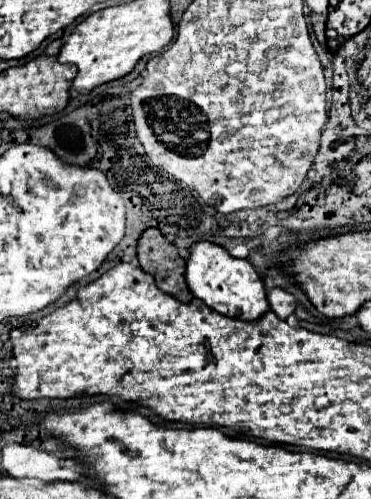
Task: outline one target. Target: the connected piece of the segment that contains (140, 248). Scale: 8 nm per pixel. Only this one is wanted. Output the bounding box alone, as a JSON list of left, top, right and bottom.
[137,229,193,303]

